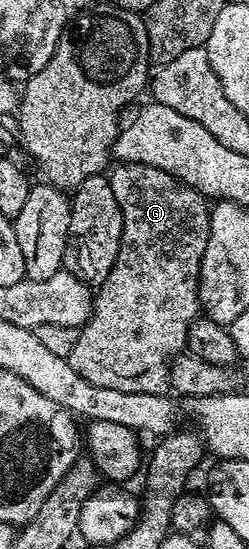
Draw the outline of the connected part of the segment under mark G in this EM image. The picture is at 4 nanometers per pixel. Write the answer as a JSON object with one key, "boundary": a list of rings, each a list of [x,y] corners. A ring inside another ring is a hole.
{"boundary":[[[128,161],[114,167],[109,180],[117,207],[121,207],[121,247],[109,275],[94,294],[90,318],[79,329],[77,343],[73,343],[73,351],[69,351],[66,359],[81,379],[97,387],[109,387],[109,391],[163,393],[169,385],[173,355],[186,350],[190,324],[201,313],[199,268],[209,239],[209,201],[193,187],[157,167]]]}

